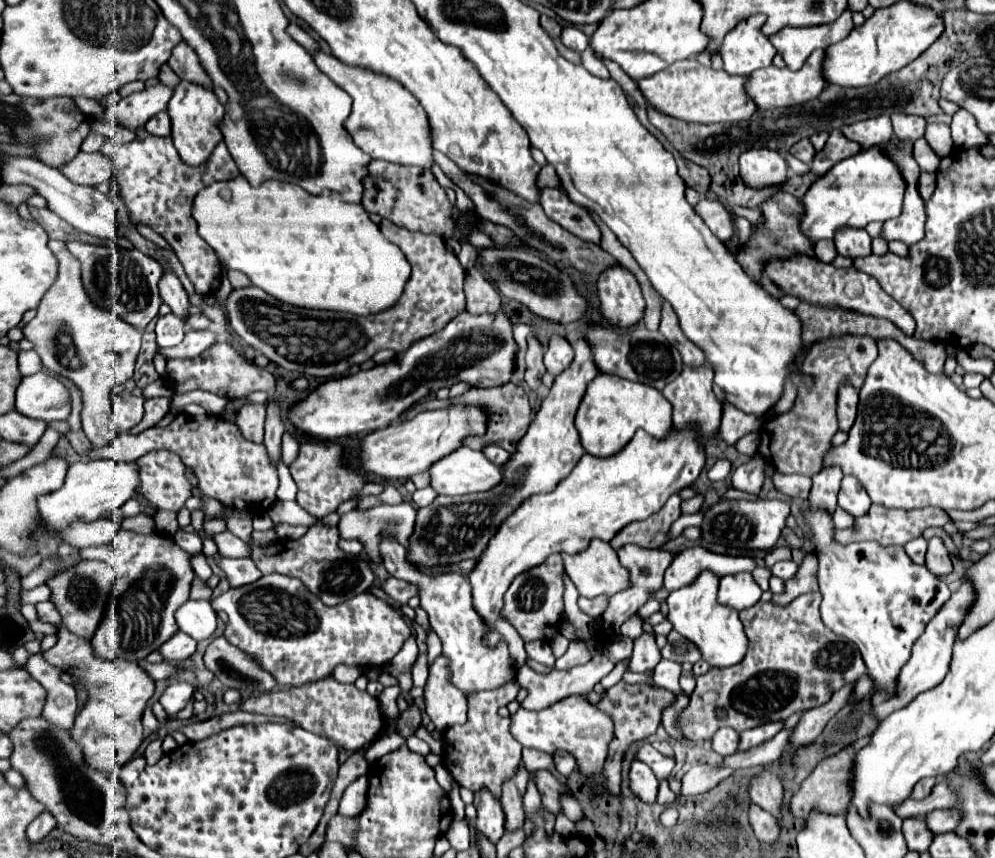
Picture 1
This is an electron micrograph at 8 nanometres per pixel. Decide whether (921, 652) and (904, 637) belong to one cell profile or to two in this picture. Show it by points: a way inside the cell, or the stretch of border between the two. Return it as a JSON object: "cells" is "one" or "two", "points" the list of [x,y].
{"cells":"two","points":[[896,683],[898,683],[900,669],[903,669],[904,663],[911,657],[911,650],[915,645],[916,639],[924,633],[926,625],[937,613]]}

